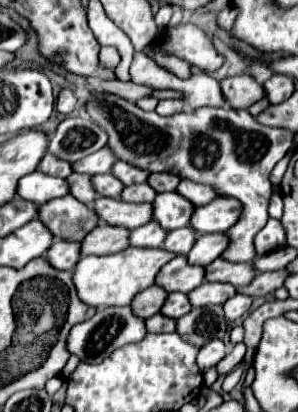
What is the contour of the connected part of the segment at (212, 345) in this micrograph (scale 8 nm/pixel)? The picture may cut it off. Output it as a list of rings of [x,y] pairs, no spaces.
[[[211,340],[203,348],[199,348],[197,366],[201,370],[207,370],[207,368],[215,366],[223,356],[225,356],[225,344],[221,340]]]

